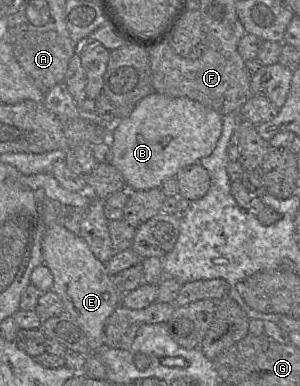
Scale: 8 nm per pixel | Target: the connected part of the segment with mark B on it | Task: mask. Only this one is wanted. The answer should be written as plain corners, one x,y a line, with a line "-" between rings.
153,92
142,99
128,117
113,125
109,137
111,164
123,176
127,191
160,188
181,169
209,156
221,133
222,116
213,109
188,98

